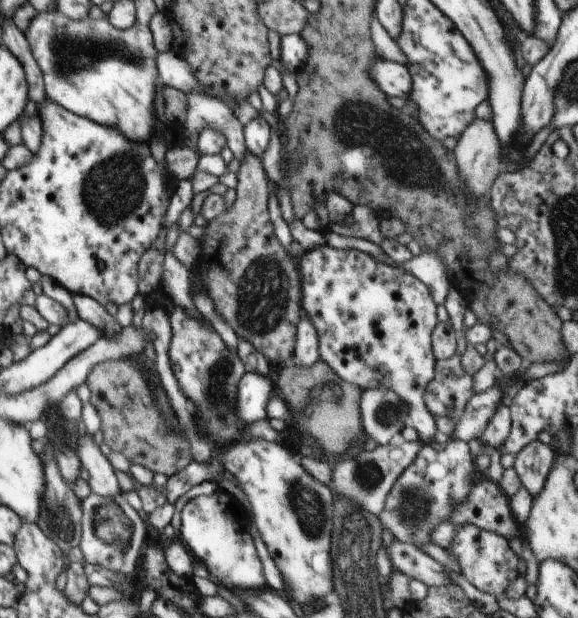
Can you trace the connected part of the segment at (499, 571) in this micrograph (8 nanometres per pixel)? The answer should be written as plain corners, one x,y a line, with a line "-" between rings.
466,524
457,527
453,541
446,547
446,551
458,561
460,573
465,575
470,584
496,598
504,596
510,583
518,575
519,557
510,548
506,537
485,531
476,525

